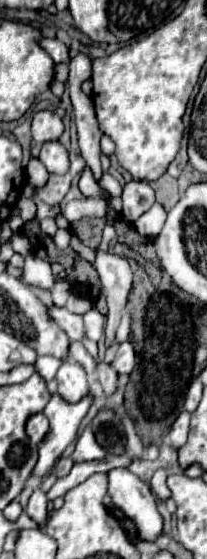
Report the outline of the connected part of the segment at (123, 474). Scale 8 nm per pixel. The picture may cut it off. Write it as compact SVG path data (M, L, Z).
M112 468L108 474L108 494L114 504L136 524L142 540L156 540L162 532L162 516L156 510L156 498L148 484L144 484L128 468Z

